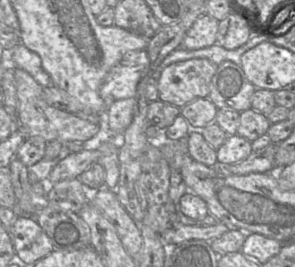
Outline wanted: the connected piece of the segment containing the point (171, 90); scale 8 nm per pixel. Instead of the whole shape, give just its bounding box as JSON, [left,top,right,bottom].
[157,58,217,108]

